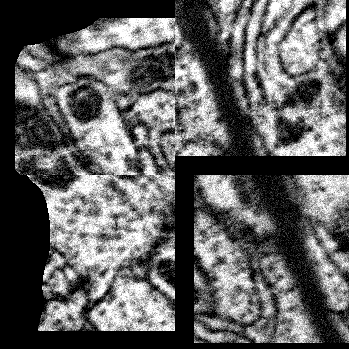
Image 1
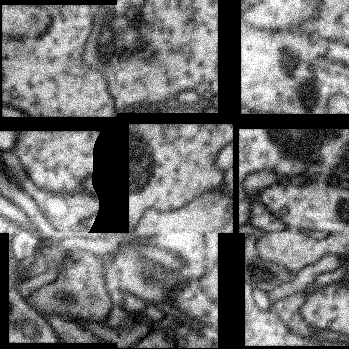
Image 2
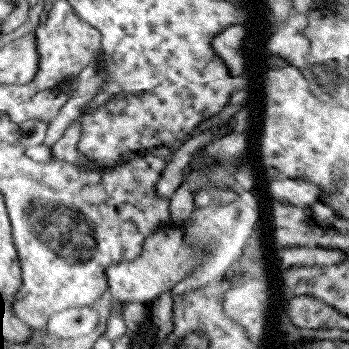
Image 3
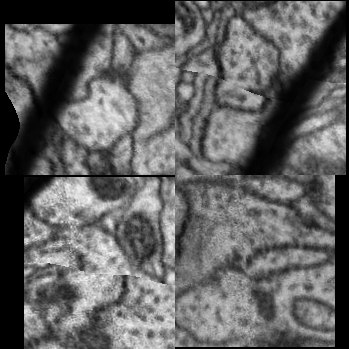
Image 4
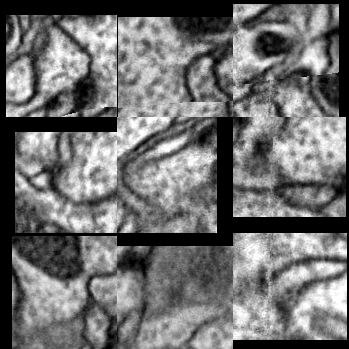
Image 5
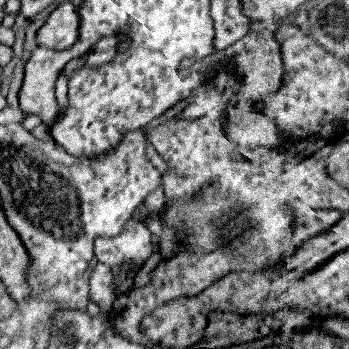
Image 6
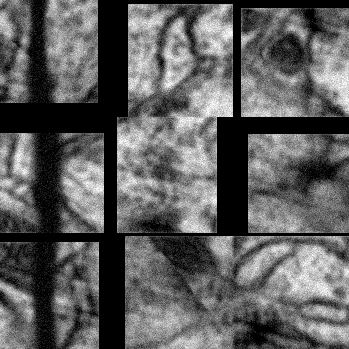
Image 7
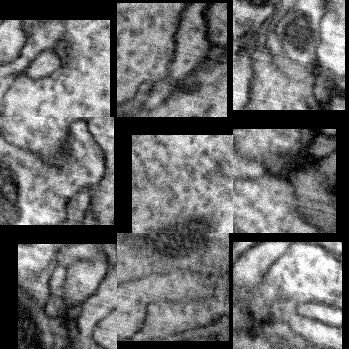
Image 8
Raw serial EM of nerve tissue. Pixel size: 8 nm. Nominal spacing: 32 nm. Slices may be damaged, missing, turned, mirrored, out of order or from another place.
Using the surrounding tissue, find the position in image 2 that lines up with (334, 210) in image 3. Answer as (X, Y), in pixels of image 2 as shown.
(25, 165)

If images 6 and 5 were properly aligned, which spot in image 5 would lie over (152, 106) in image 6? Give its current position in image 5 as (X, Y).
(123, 142)

